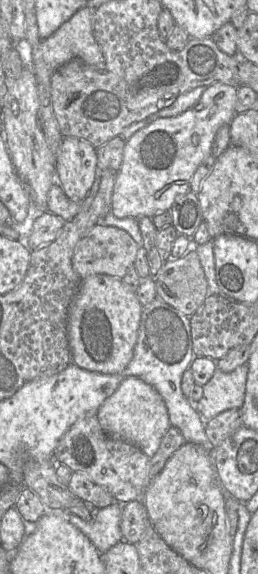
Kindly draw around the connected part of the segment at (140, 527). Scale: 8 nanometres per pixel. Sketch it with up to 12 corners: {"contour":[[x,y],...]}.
{"contour":[[143,500],[123,505],[122,541],[137,543],[151,521]]}

